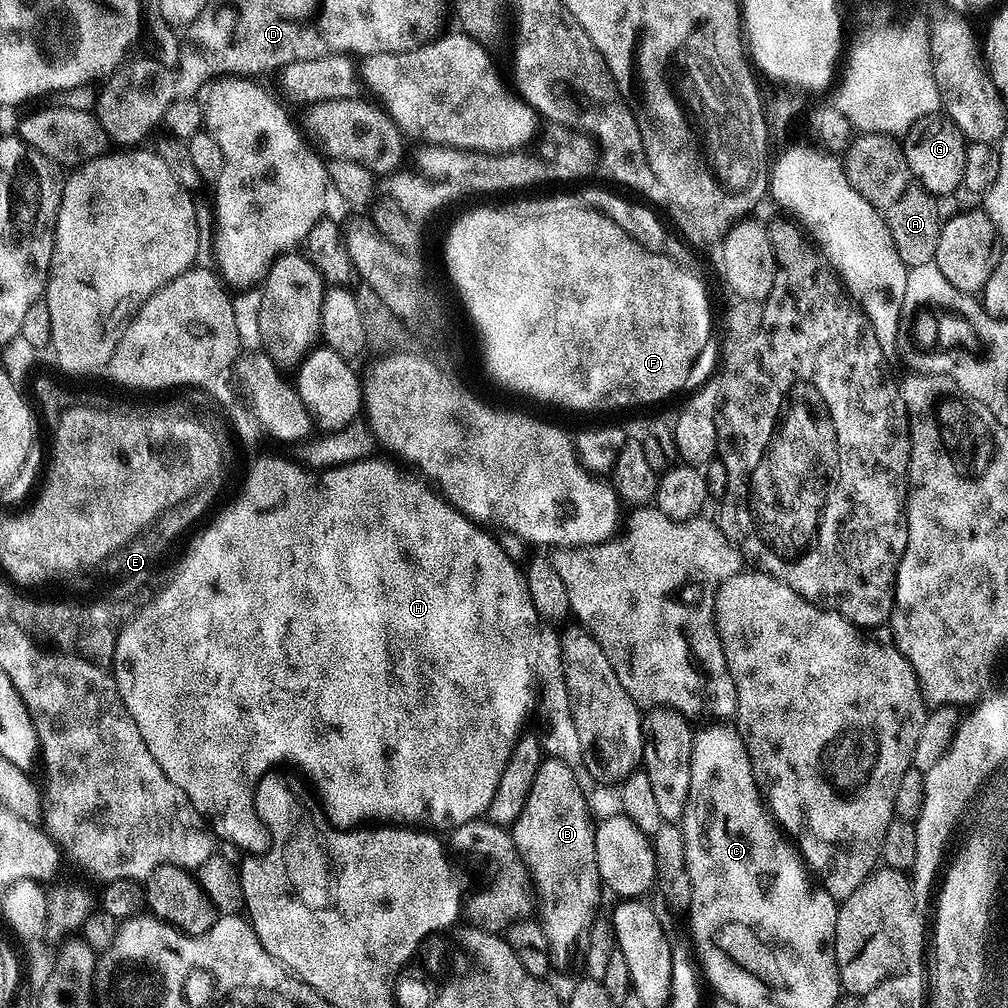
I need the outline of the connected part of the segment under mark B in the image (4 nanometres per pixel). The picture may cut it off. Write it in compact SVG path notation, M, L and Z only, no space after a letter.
M551 758L541 759L538 774L534 774L534 786L530 786L530 798L526 798L526 806L522 806L522 814L518 814L518 818L510 826L516 853L528 870L530 888L534 893L538 912L540 908L538 922L546 934L552 967L560 974L566 973L564 971L571 966L575 956L577 959L578 949L587 937L592 921L598 915L596 907L600 904L600 892L602 893L596 856L594 820L588 813L582 793L574 782L574 776L573 770L566 766L565 762Z

